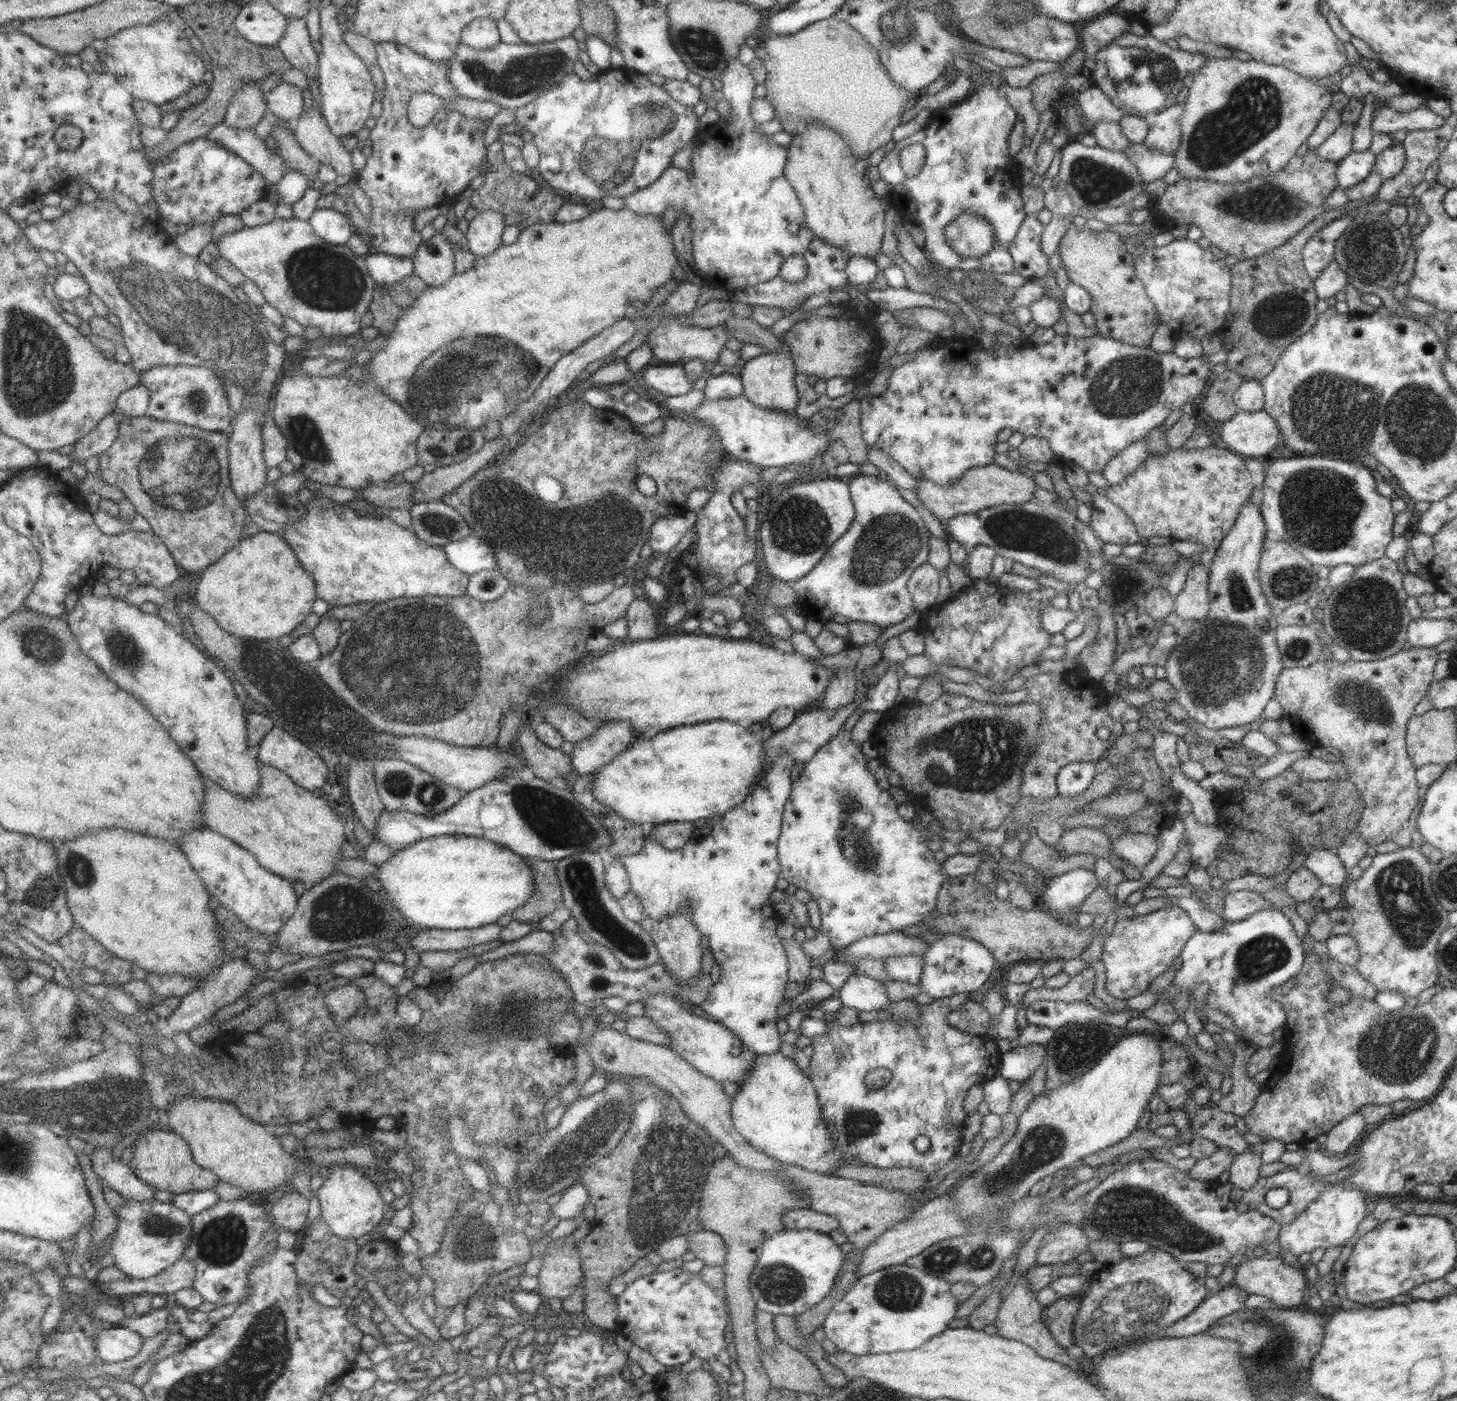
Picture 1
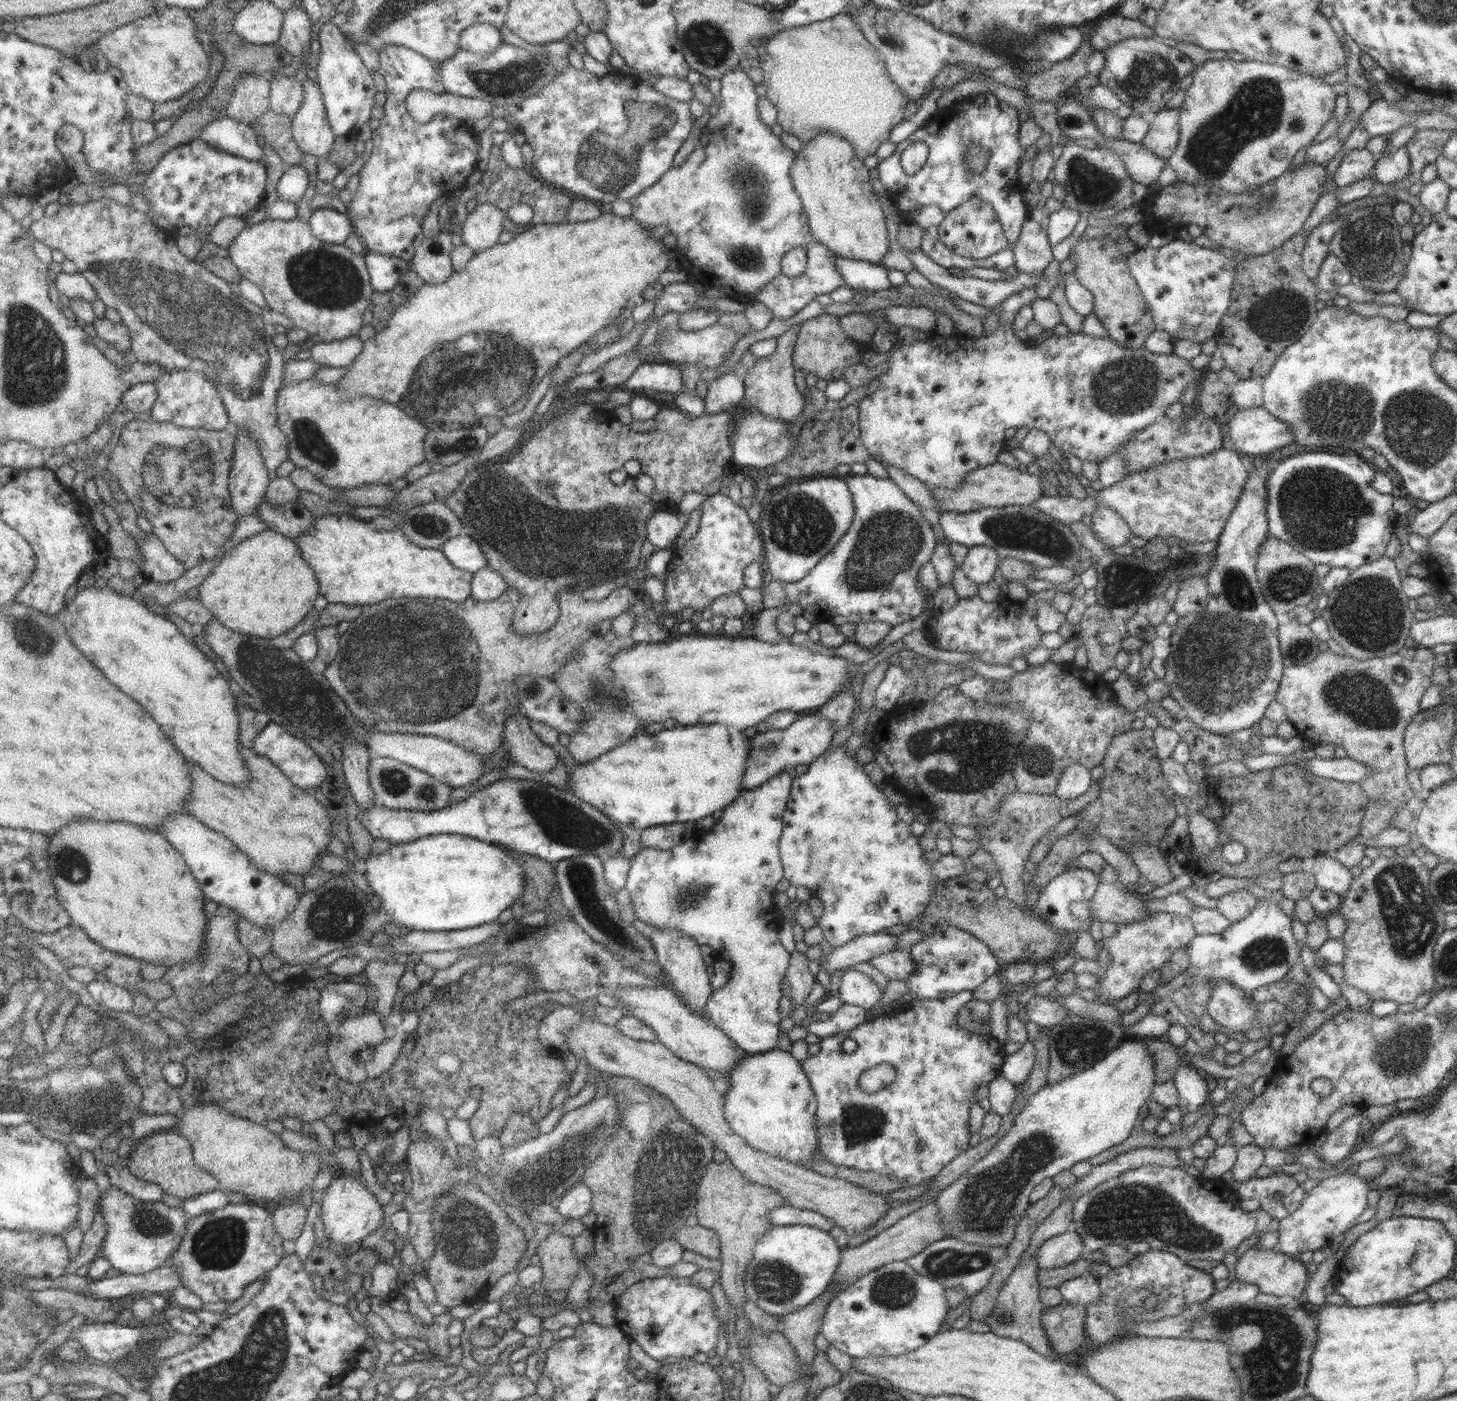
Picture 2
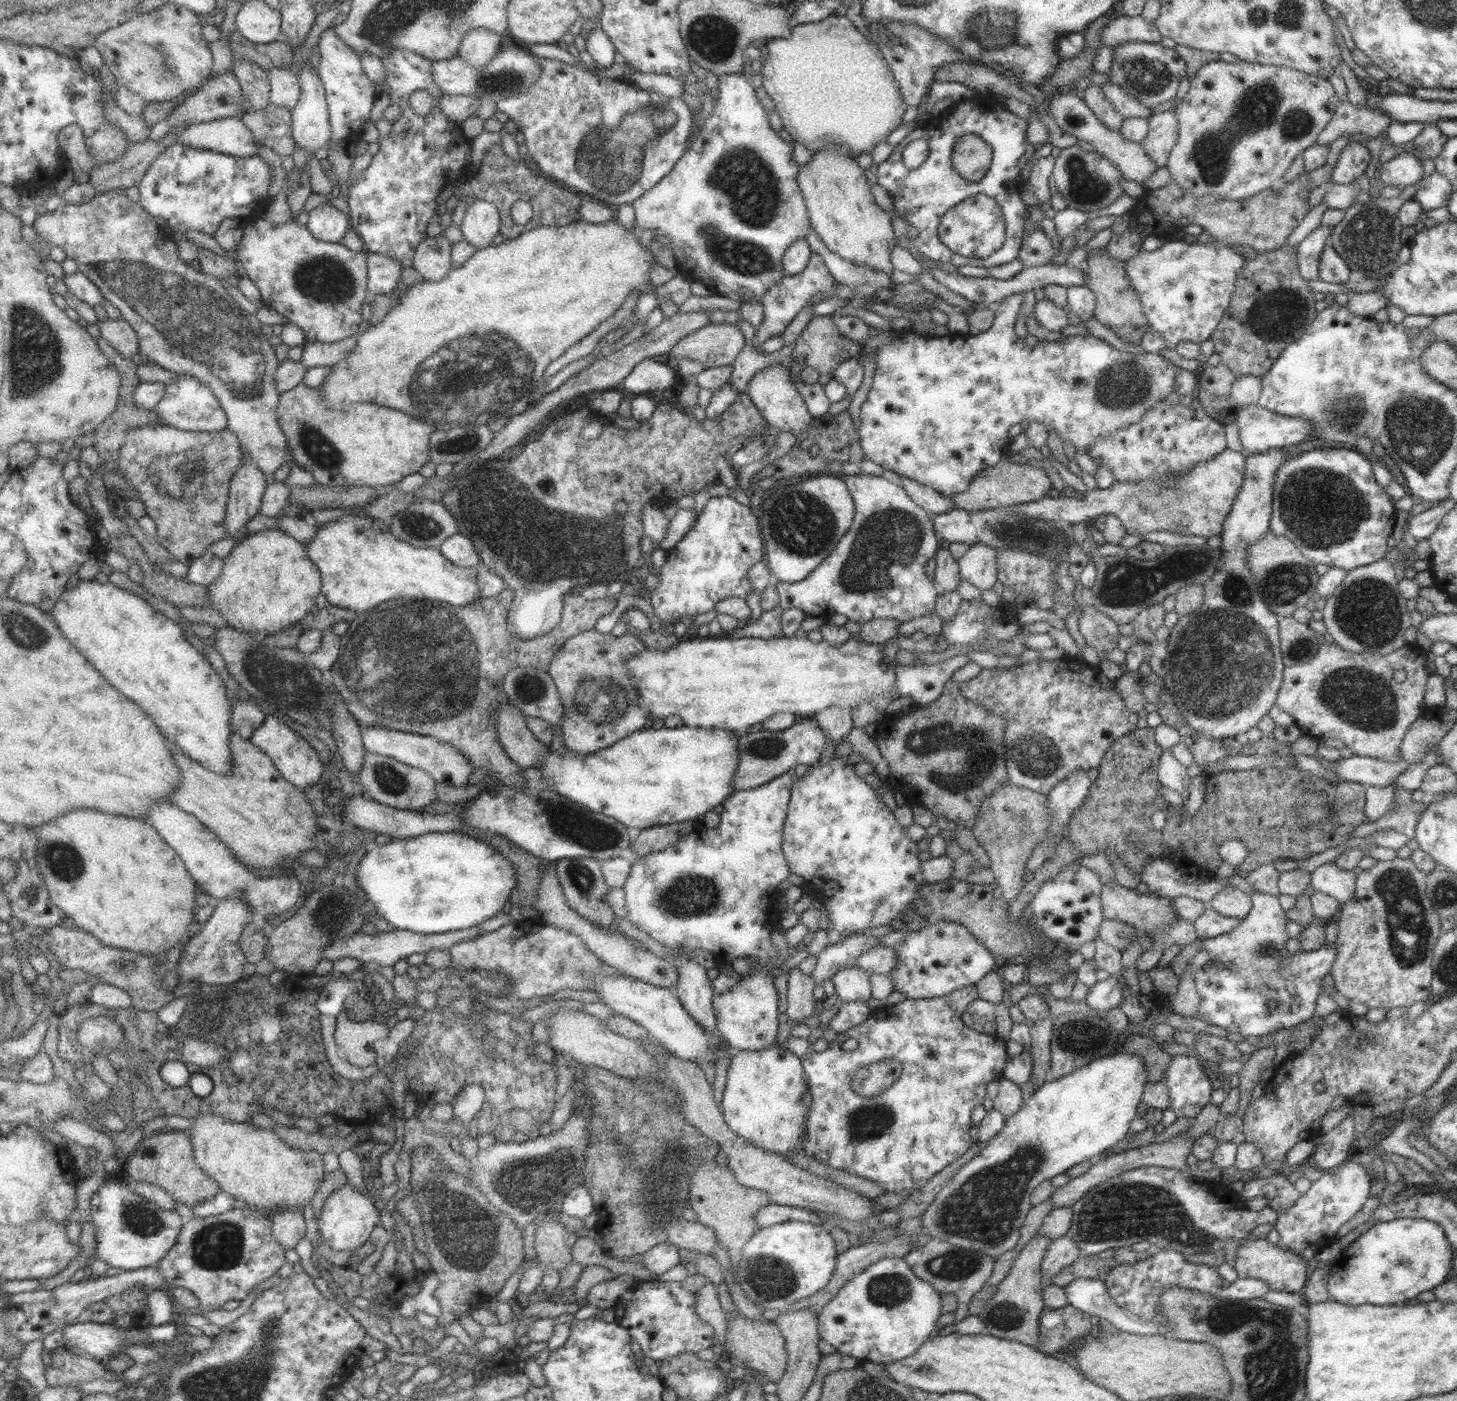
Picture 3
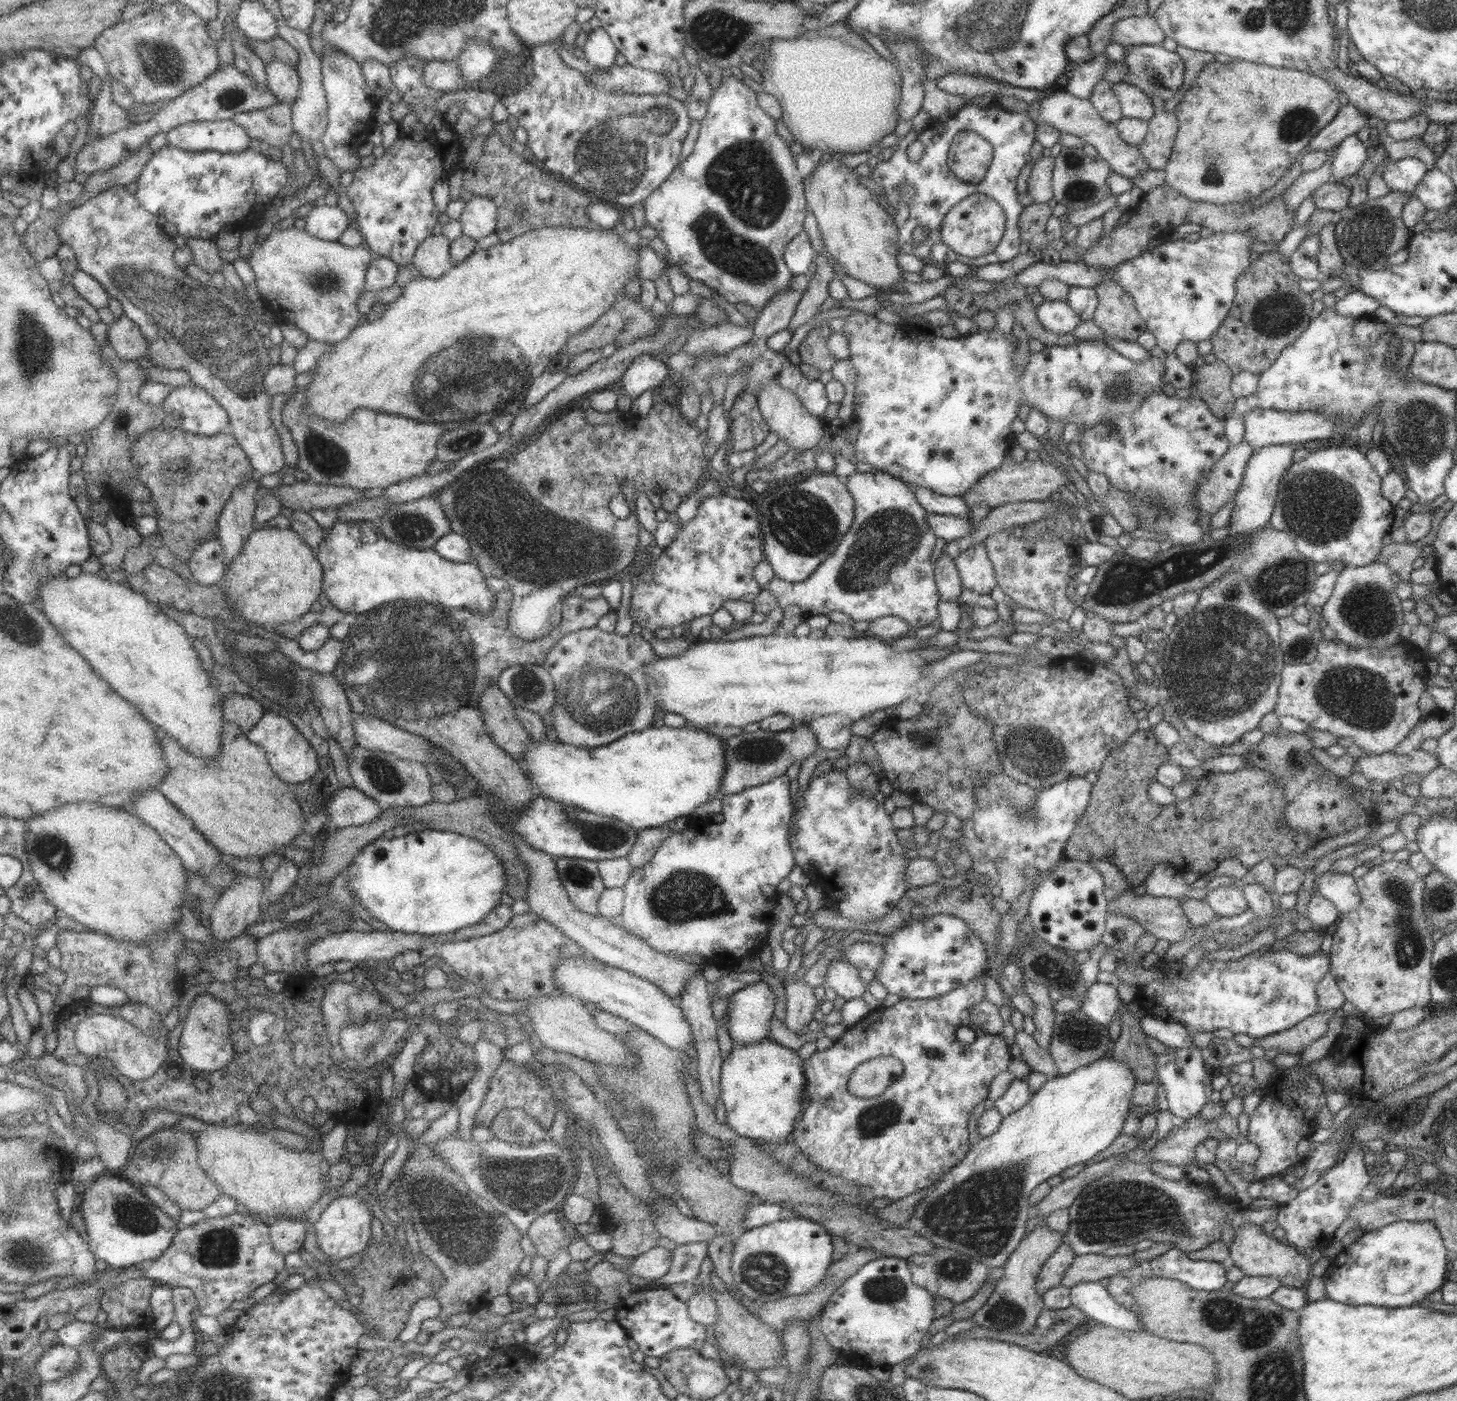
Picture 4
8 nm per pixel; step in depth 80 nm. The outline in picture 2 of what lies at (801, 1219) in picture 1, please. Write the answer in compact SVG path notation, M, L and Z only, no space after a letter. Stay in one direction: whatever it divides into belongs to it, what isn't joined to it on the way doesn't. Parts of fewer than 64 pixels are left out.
M791 1205L779 1206L768 1212L768 1219L773 1226L811 1226L828 1232L835 1224L830 1218L807 1209L798 1209Z

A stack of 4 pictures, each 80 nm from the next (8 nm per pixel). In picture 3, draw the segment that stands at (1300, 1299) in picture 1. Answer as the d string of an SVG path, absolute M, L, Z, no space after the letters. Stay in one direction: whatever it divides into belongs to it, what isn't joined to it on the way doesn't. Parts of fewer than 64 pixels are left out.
M1249 1239L1240 1241L1236 1249L1234 1269L1238 1277L1249 1277L1262 1280L1267 1288L1279 1292L1298 1292L1305 1286L1307 1278L1306 1260L1299 1253L1281 1249L1277 1244L1268 1243L1266 1239Z

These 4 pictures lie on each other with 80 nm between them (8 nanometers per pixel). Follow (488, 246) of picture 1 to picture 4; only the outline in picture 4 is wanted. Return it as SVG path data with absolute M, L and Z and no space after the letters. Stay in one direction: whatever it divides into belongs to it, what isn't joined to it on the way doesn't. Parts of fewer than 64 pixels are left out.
M474 196L465 202L458 218L462 234L477 241L494 232L496 225L496 204L484 196Z

